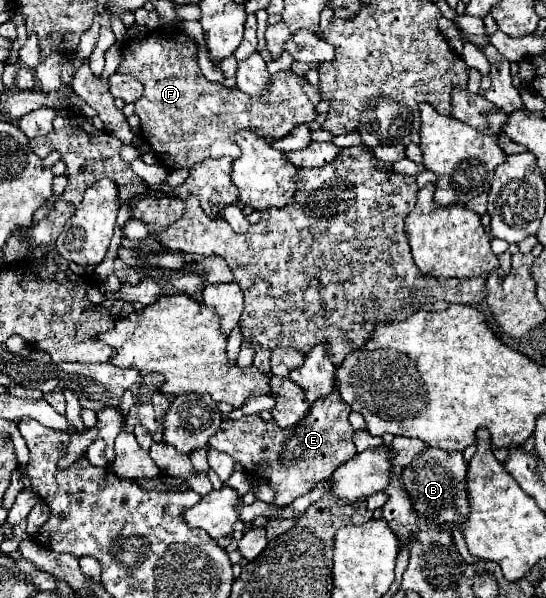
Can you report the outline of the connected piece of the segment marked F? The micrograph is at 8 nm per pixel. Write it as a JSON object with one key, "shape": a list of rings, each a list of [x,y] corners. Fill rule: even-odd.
{"shape":[[[158,28],[144,38],[132,38],[122,48],[118,72],[144,84],[144,94],[135,102],[140,136],[166,168],[192,168],[204,158],[236,158],[240,156],[240,148],[232,140],[236,132],[254,130],[260,136],[278,140],[292,128],[310,124],[318,116],[304,92],[304,84],[308,84],[306,76],[298,76],[294,70],[272,74],[262,96],[248,96],[238,88],[224,88],[220,82],[210,82],[200,74],[198,46],[186,42],[186,34],[172,28]]]}

